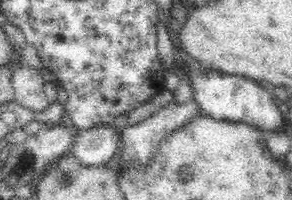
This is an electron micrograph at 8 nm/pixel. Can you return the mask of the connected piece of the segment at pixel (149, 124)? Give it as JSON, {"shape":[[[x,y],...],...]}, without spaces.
{"shape":[[[193,96],[193,101],[185,104],[175,104],[173,101],[135,126],[127,125],[121,133],[124,147],[119,161],[120,169],[124,168],[123,164],[135,160],[147,164],[148,158],[155,154],[160,142],[171,132],[191,124],[191,120],[201,116],[203,110]]]}

